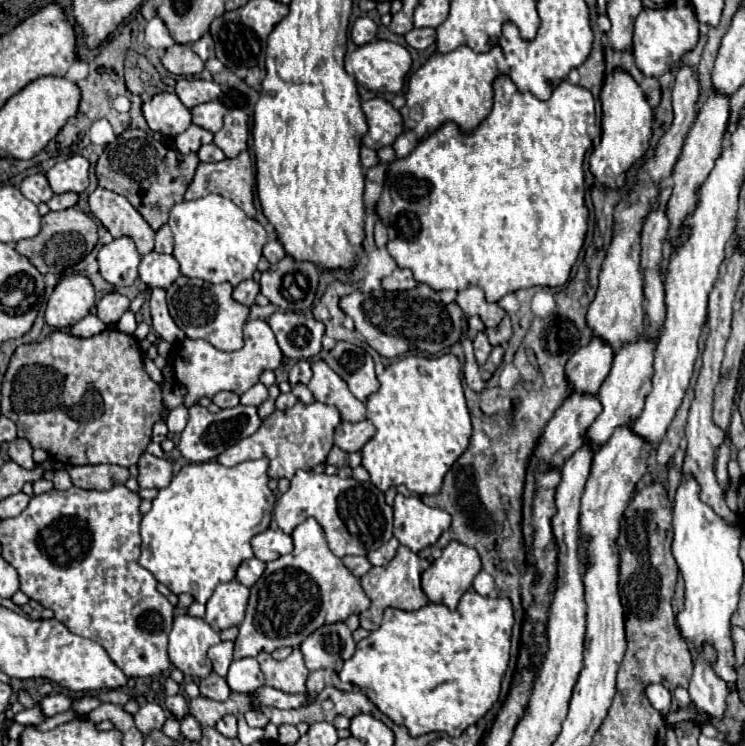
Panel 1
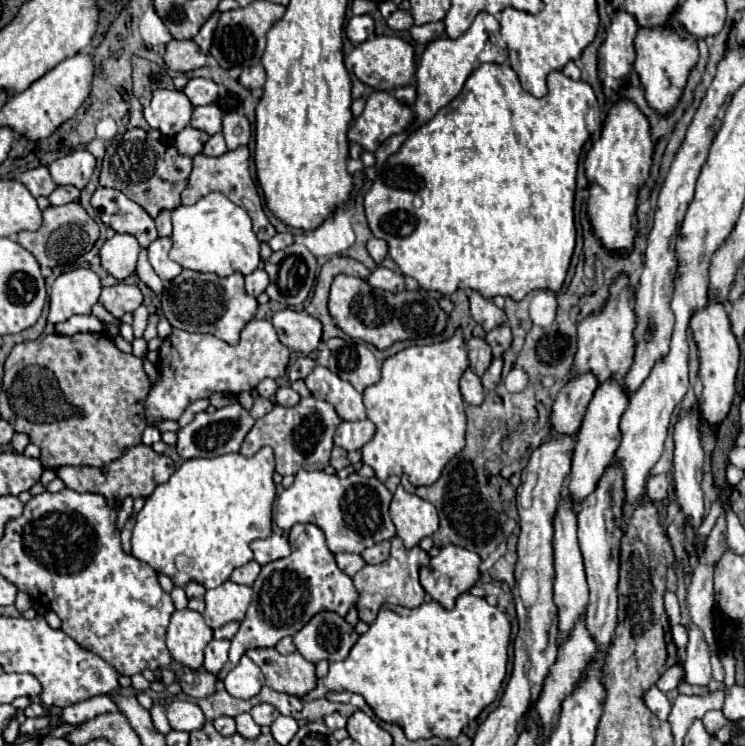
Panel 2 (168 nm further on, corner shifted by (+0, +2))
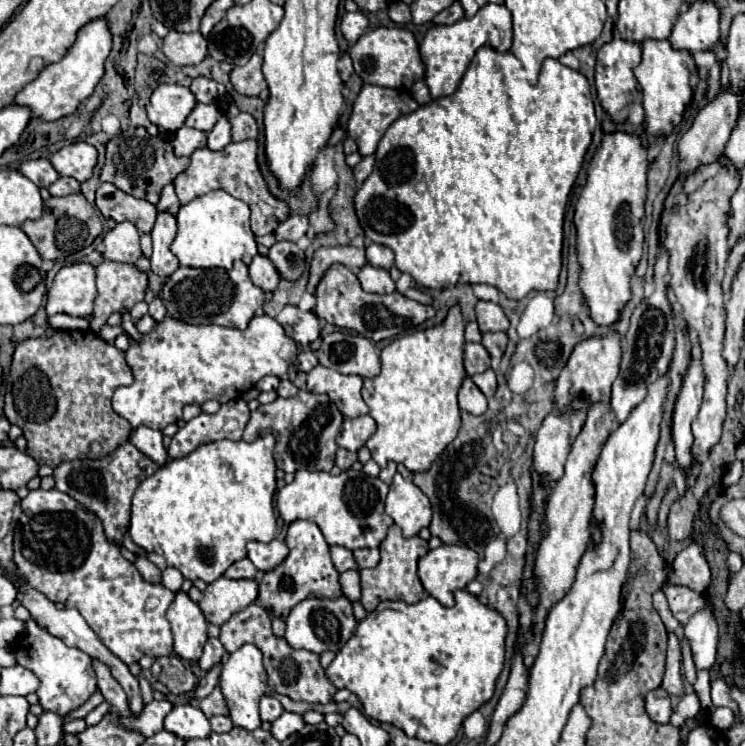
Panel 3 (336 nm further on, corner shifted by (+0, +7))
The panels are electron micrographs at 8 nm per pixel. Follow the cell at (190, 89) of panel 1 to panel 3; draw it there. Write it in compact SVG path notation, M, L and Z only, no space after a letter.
M197 77L191 83L191 91L201 103L211 103L217 97L217 83L207 77Z

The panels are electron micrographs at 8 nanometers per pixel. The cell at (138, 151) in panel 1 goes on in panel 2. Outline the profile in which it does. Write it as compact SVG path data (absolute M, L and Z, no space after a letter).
M113 140L107 146L99 184L123 192L155 218L161 210L175 210L181 206L181 192L187 186L193 158L179 156L175 146L163 146L159 140Z

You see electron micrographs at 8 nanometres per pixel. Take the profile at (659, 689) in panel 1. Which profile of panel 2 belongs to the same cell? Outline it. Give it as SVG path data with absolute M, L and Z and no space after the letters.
M653 686L645 692L645 704L659 720L667 720L669 712L671 712L671 702L667 700L667 696L657 686Z

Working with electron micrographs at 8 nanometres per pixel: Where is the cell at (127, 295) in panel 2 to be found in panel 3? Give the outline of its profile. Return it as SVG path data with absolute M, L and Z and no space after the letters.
M101 261L97 265L97 299L89 329L99 335L99 329L107 323L115 311L129 311L135 303L143 301L147 289L147 273L135 265L123 265L115 261Z

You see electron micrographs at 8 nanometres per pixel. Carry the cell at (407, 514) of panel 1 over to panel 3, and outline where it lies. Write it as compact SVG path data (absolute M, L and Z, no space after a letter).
M395 473L393 483L389 485L385 511L403 529L405 537L417 535L431 523L431 503L427 501L427 495L415 483L405 481L399 473Z

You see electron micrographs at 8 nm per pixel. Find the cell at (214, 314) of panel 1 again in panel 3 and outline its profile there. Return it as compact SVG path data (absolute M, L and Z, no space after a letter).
M235 261L231 271L225 269L191 269L179 267L163 285L161 299L167 313L191 325L225 325L245 329L255 311L265 301L265 291L253 285L249 279L249 269L243 261Z

